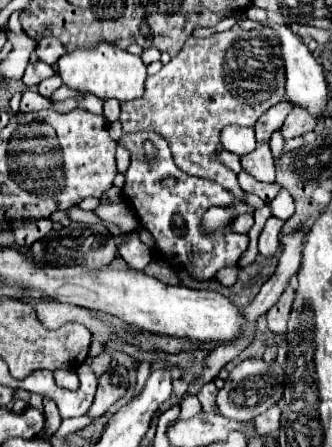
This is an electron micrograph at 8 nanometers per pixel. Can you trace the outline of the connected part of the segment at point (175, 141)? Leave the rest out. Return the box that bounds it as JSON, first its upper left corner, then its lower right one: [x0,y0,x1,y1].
[120,19,284,201]

